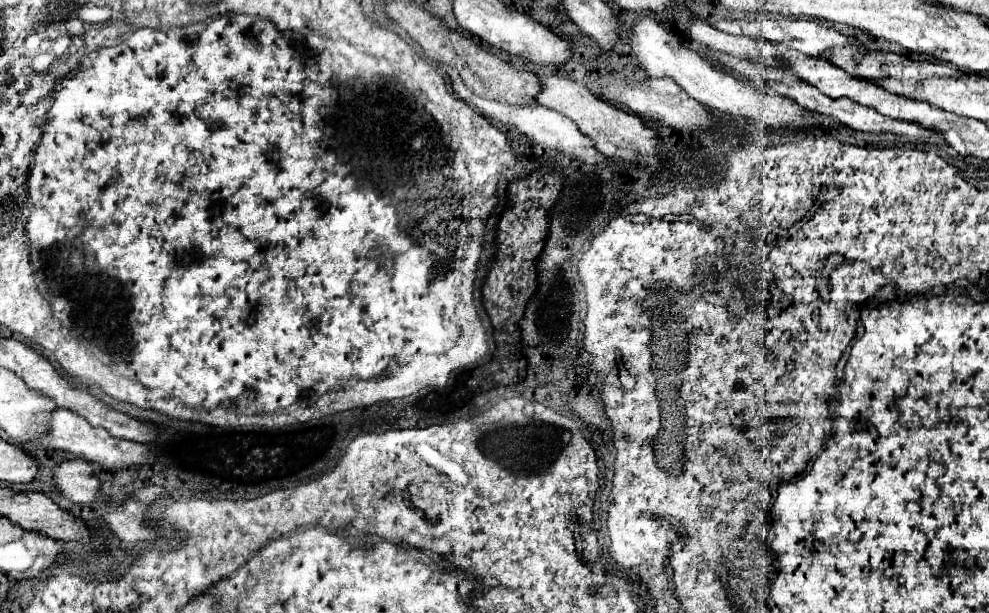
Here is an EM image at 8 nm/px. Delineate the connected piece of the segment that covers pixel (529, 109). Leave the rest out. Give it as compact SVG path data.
M442 64L444 72L452 78L452 84L454 84L454 92L458 94L458 98L462 98L464 102L468 102L474 110L478 110L482 116L486 118L492 118L496 122L502 122L506 126L514 126L518 128L522 134L526 134L530 140L534 140L536 144L540 144L542 148L550 148L550 150L556 150L560 154L566 154L566 156L574 156L576 160L580 162L588 162L588 164L602 164L602 162L608 162L608 158L604 154L600 154L596 148L594 148L594 142L590 138L586 138L578 126L570 120L570 118L564 118L562 114L558 112L552 112L544 106L506 106L502 102L496 102L496 100L486 100L486 98L480 98L476 94L472 94L462 78L456 74L456 70L450 70L450 66Z

